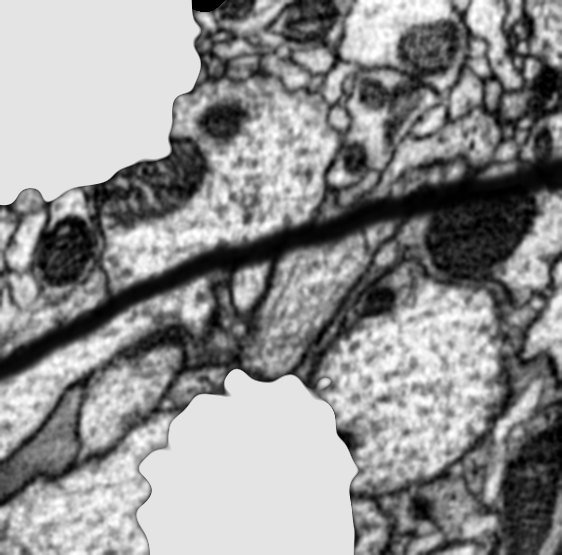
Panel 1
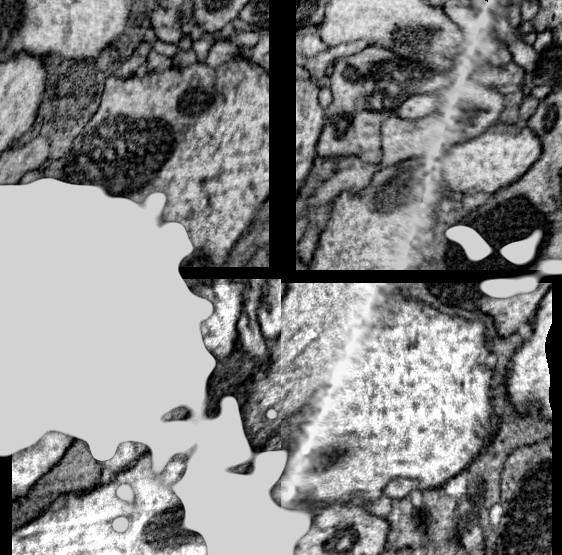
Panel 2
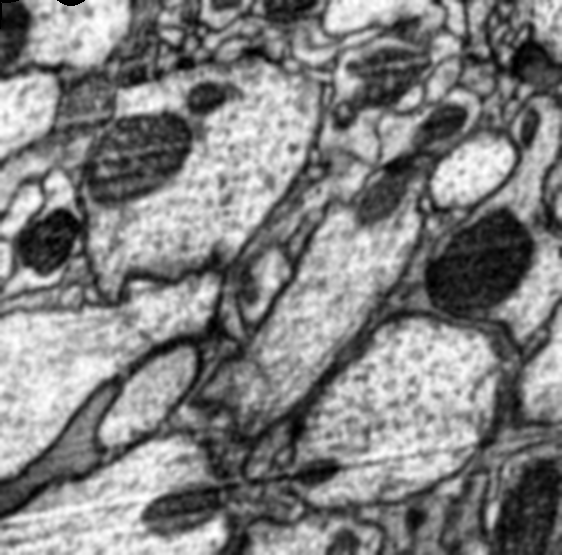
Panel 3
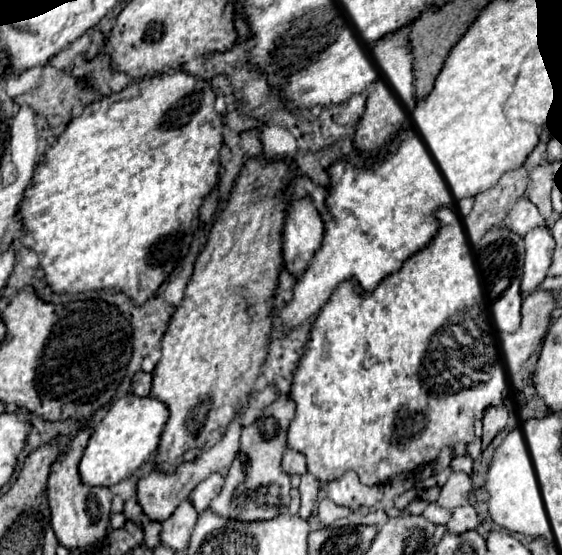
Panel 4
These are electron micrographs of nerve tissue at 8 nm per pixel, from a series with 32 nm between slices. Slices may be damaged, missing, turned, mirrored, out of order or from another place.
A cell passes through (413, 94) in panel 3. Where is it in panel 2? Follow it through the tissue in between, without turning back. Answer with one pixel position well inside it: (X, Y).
(420, 106)

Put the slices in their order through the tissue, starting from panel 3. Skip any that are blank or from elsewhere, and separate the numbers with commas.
3, 2, 1, 4

